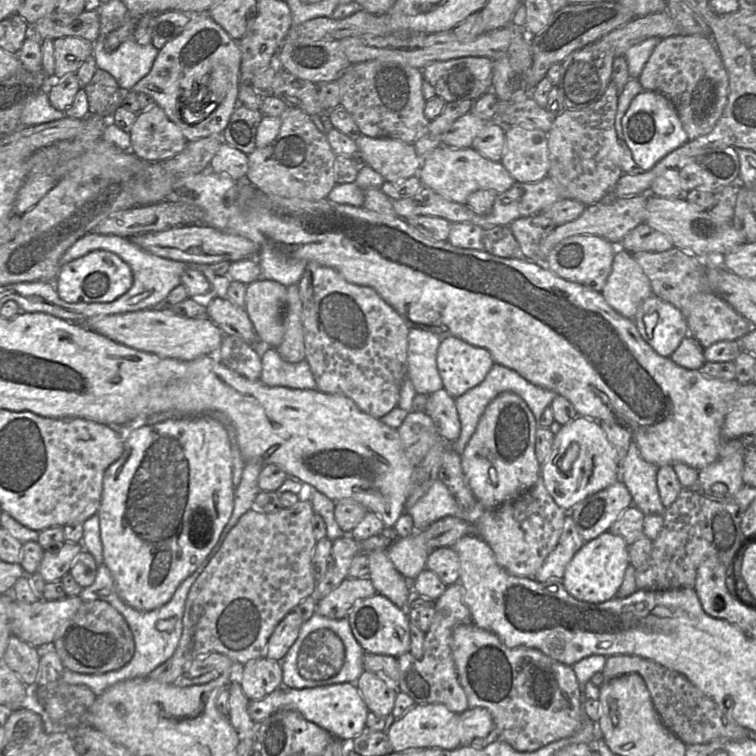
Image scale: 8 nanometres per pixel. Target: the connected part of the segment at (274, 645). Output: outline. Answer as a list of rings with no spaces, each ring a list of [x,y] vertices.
[[[295,610],[289,612],[271,634],[264,657],[281,662],[297,639],[303,622],[302,617]]]

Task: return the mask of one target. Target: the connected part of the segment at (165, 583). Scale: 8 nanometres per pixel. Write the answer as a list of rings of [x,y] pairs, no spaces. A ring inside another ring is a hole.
[[[203,415],[169,419],[151,425],[134,426],[123,436],[124,449],[122,455],[104,473],[101,502],[97,511],[103,563],[114,579],[116,592],[120,599],[138,611],[147,612],[159,608],[172,598],[181,582],[191,575],[206,559],[231,517],[234,506],[234,485],[232,482],[230,439],[226,428],[219,420]]]

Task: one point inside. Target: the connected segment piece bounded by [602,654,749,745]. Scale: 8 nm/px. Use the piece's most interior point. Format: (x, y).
(692, 716)

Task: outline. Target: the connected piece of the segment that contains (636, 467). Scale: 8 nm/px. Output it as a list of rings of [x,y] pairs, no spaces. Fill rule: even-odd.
[[[632,441],[626,457],[620,463],[620,480],[630,492],[633,505],[644,515],[664,516],[666,510],[657,487],[657,469],[642,458],[636,443]]]

